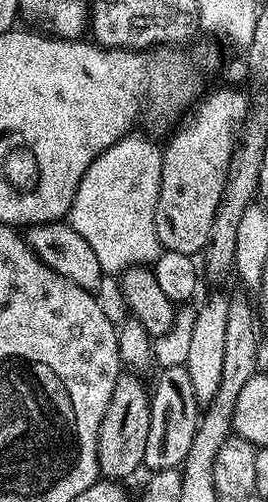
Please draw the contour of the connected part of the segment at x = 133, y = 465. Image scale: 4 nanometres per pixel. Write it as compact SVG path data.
M134 372L119 373L112 400L98 433L98 473L106 480L127 480L143 469L144 448L148 441L150 419L150 390Z

